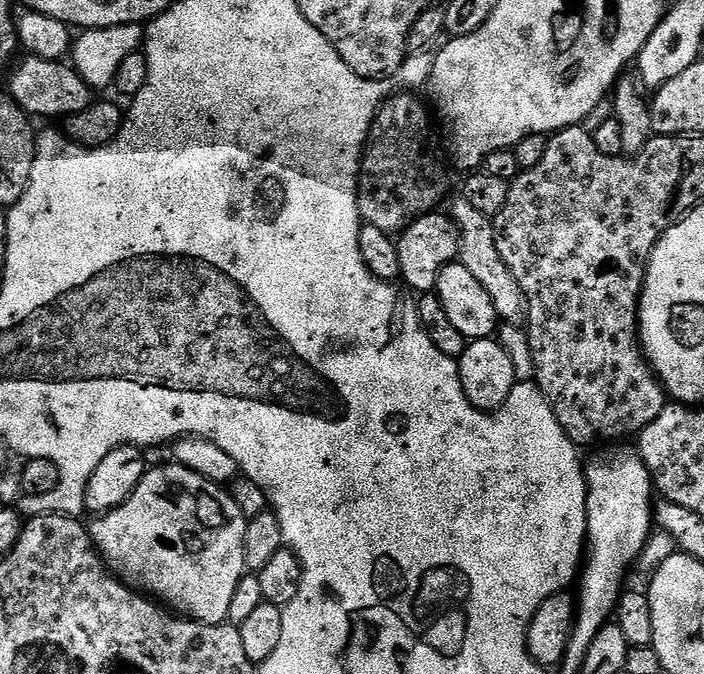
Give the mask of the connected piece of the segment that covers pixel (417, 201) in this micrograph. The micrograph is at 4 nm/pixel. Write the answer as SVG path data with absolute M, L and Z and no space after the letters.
M396 94L389 95L388 99L384 101L383 104L380 106L379 112L376 113L376 117L374 118L374 122L372 123L372 128L370 131L368 131L368 142L364 146L364 158L360 166L360 189L358 190L358 210L360 211L360 219L363 221L364 224L369 224L370 226L378 226L378 230L382 230L383 232L387 232L389 234L399 234L404 231L405 228L408 227L409 224L412 223L413 220L417 220L420 216L426 216L429 212L437 211L441 206L440 199L444 196L444 168L442 165L439 164L438 161L436 161L436 156L434 153L431 152L430 149L428 149L428 139L432 136L432 128L430 125L428 125L428 112L429 109L426 107L424 109L424 104L422 101L419 100L418 97L416 97L416 94L408 94L412 96L396 96Z

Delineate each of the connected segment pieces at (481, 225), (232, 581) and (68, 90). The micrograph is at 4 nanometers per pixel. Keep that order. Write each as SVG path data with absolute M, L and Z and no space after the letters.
M456 198L452 204L452 212L450 211L450 219L456 229L460 231L458 263L466 266L466 270L470 270L470 274L474 274L475 280L486 290L486 294L490 294L490 298L494 302L494 310L504 324L523 325L526 320L524 295L514 274L510 274L506 262L502 262L502 254L498 254L498 246L494 242L493 217L474 210L474 206L470 206L470 202Z
M167 462L158 468L148 468L126 502L93 520L96 521L90 524L92 542L113 576L189 620L203 624L227 621L234 589L246 574L244 539L249 521L228 490L194 474L194 470Z
M29 54L24 58L24 61L21 59L11 69L10 79L7 81L7 83L9 82L7 91L16 101L16 105L27 112L29 117L57 116L57 118L63 118L73 116L94 103L93 89L76 73L71 63L43 60Z

